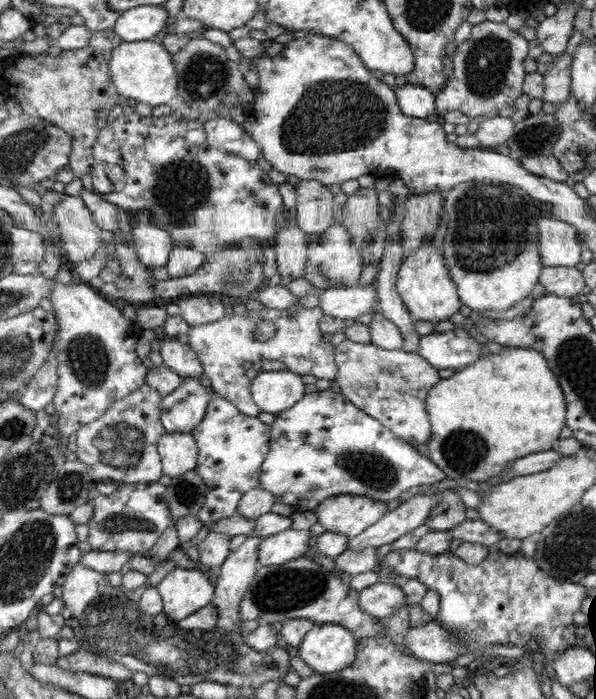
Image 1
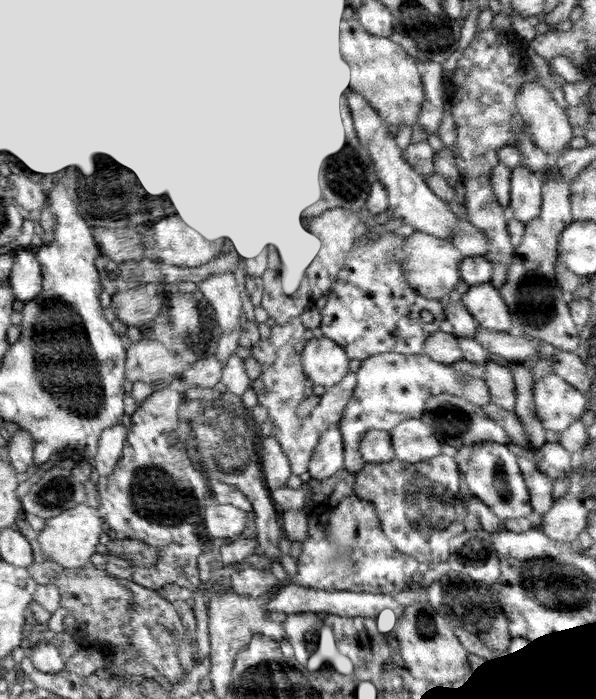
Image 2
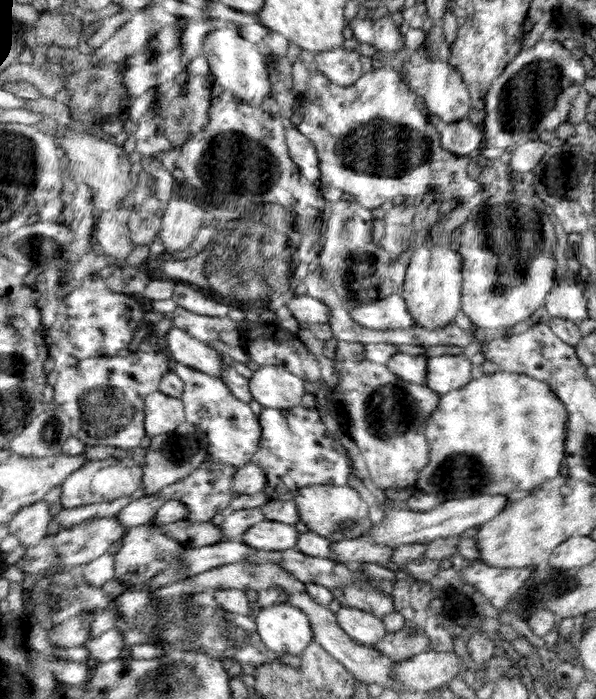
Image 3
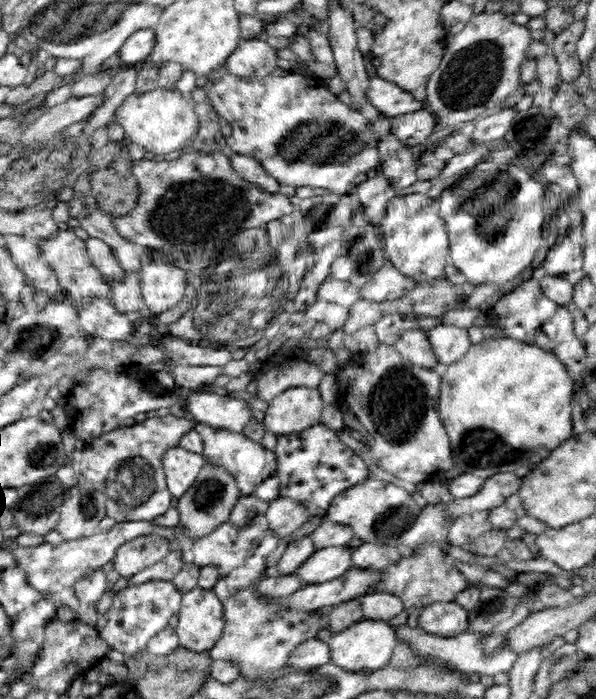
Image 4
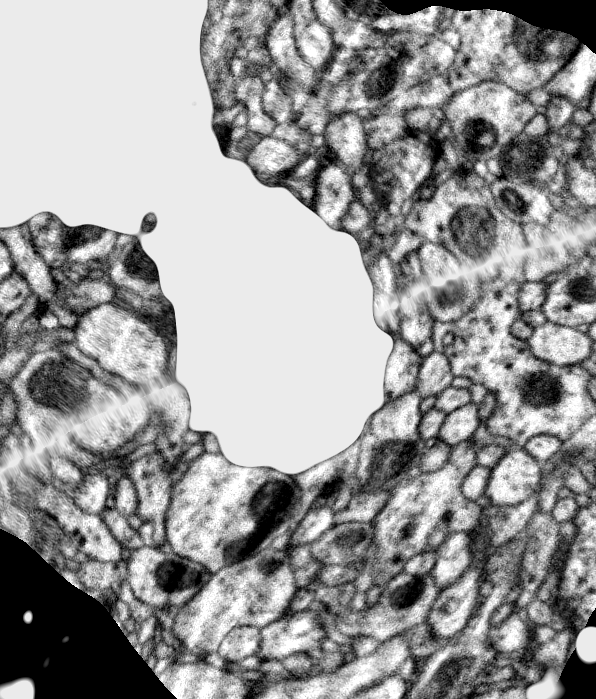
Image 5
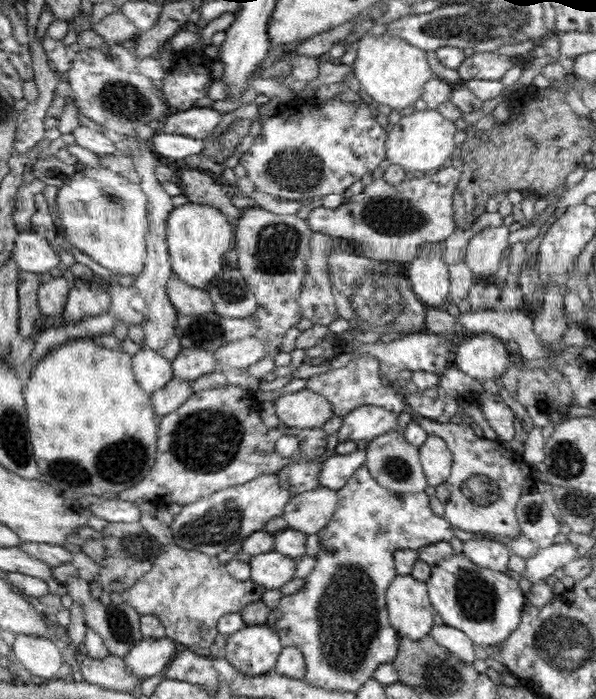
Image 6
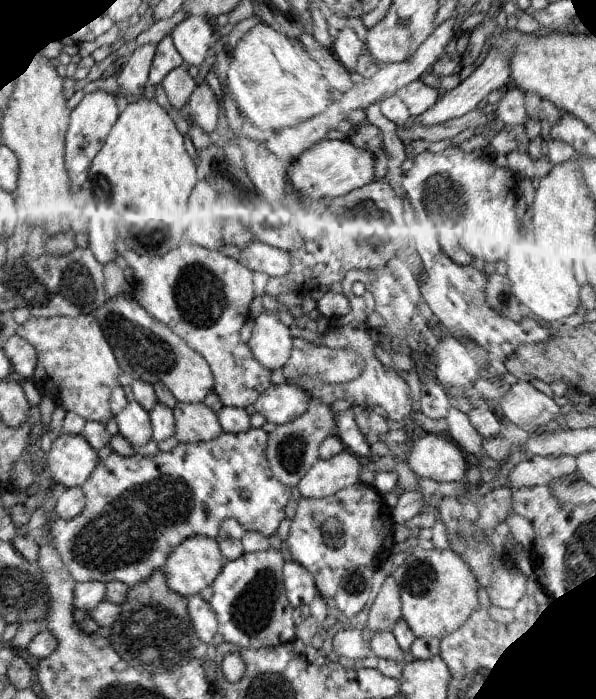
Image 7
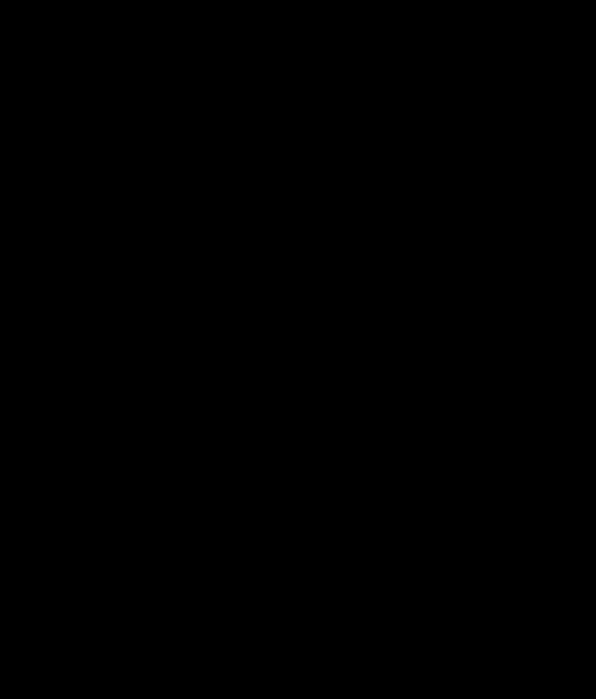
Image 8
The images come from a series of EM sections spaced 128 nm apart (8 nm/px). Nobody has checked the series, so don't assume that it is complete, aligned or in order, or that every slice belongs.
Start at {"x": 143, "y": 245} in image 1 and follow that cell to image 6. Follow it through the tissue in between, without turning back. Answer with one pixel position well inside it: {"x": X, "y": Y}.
{"x": 430, "y": 281}

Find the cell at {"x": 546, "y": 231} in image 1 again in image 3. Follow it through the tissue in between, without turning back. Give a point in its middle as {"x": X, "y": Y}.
{"x": 568, "y": 302}

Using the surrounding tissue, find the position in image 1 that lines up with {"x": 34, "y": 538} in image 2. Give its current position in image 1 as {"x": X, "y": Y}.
{"x": 155, "y": 41}

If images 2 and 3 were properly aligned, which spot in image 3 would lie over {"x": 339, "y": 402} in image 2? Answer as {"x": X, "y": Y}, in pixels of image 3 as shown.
{"x": 225, "y": 377}

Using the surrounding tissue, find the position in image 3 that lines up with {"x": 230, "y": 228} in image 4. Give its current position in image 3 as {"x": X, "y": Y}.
{"x": 265, "y": 192}

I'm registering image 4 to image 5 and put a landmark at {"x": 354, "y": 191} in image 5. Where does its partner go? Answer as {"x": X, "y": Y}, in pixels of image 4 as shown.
{"x": 168, "y": 366}

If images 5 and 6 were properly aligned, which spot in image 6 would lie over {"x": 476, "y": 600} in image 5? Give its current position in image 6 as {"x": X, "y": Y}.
{"x": 143, "y": 695}

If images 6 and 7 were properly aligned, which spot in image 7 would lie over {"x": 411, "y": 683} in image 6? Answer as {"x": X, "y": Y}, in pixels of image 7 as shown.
{"x": 127, "y": 616}

